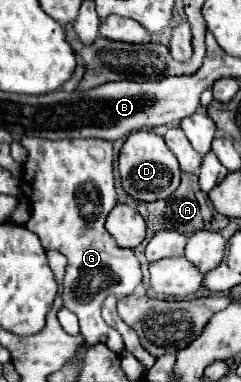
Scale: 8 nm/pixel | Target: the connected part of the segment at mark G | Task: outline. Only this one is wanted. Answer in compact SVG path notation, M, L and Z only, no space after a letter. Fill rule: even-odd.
M23 137L21 145L29 153L21 177L21 189L31 203L31 219L25 227L39 235L45 249L55 249L67 257L63 301L79 317L85 343L105 343L111 351L121 353L125 347L123 339L103 321L99 309L107 295L131 295L141 283L141 269L133 251L119 247L103 227L107 213L117 205L113 145L105 139L51 141L41 137Z

